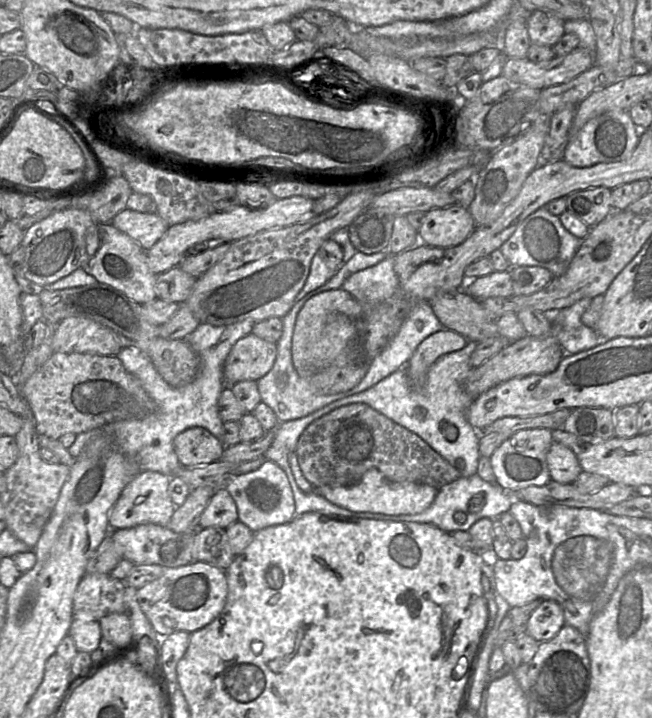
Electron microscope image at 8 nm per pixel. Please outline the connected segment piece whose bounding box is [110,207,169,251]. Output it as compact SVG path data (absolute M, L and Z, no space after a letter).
M128 209L120 211L110 222L115 228L149 250L168 230L168 224L158 213L144 213Z

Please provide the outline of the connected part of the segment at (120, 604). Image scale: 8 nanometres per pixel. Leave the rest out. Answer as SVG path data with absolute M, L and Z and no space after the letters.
M86 573L73 598L73 619L99 621L115 612L124 612L126 583L110 574Z

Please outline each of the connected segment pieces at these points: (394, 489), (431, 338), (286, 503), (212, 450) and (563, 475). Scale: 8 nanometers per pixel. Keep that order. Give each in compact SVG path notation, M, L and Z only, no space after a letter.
M369 469L361 479L347 486L321 486L315 491L331 503L354 512L371 512L387 515L418 514L434 501L438 489L418 482L392 482L377 469Z
M443 328L425 338L406 364L409 376L424 382L432 364L442 355L464 348L468 340L458 332Z
M265 460L254 471L229 477L224 486L236 503L238 520L254 532L269 526L288 523L296 515L293 491L287 475L270 460Z
M192 427L178 434L174 450L182 467L199 467L218 461L224 444L207 429Z
M553 442L546 456L552 481L572 484L582 472L575 453L565 445Z

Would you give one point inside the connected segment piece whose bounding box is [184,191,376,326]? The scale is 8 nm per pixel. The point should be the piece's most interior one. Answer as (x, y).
(259, 277)

